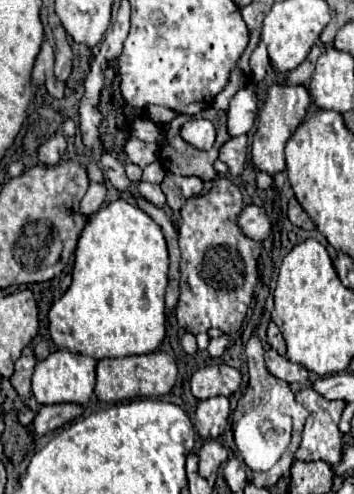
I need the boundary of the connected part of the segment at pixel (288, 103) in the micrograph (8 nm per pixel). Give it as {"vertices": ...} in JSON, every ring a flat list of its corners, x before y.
{"vertices":[[271,85,267,99,259,111,259,125,257,133,253,137,253,163,259,171,267,171,269,175,275,175,285,169,285,143,295,131,295,127,305,119,307,109,311,105,311,95,305,85]]}

